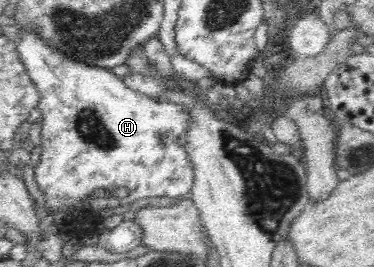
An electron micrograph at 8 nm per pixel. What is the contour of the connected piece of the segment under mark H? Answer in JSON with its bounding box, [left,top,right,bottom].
[18,29,195,238]

